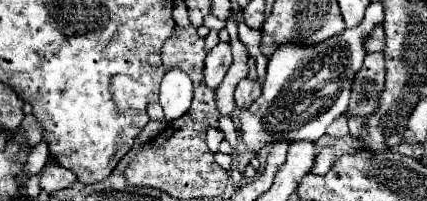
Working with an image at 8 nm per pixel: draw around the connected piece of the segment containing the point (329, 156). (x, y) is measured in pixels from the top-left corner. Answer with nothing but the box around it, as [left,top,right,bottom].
[311,146,335,174]

